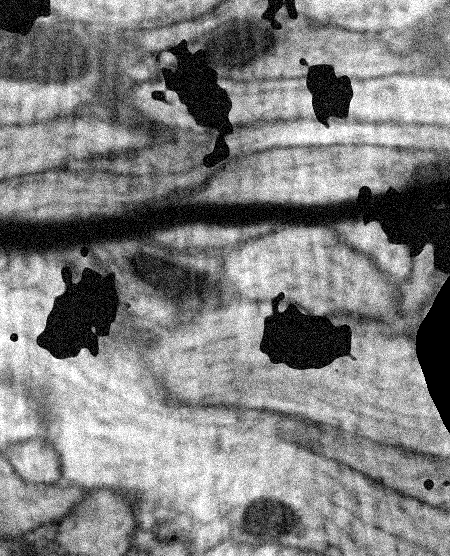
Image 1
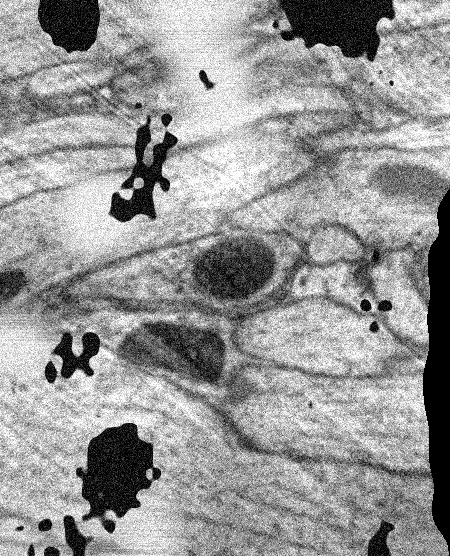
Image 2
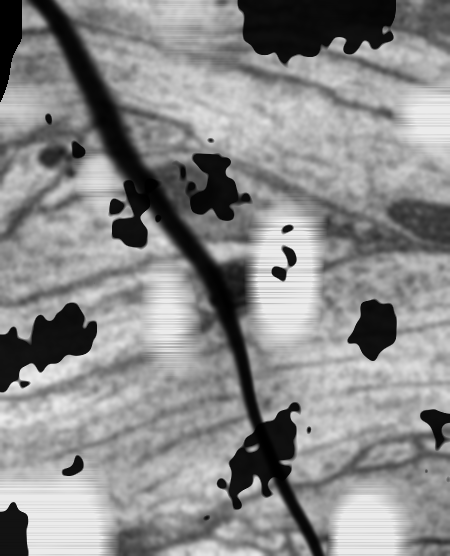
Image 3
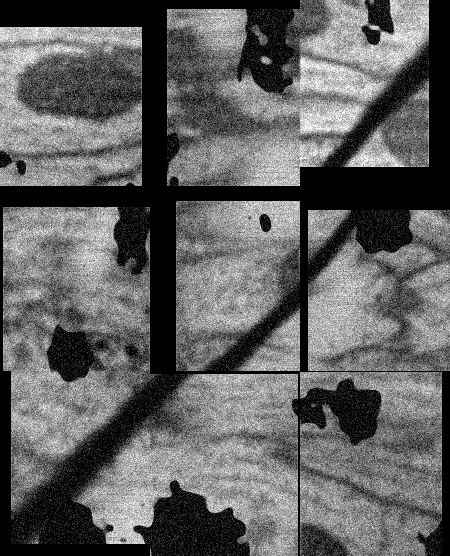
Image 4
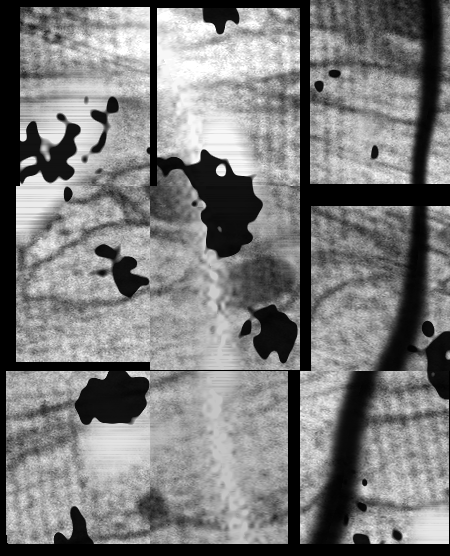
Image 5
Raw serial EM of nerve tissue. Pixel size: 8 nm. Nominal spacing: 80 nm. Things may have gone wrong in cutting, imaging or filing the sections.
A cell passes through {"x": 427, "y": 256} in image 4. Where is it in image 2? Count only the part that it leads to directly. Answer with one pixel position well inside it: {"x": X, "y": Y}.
{"x": 326, "y": 245}

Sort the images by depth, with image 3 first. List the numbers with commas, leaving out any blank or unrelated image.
3, 2, 5, 1, 4

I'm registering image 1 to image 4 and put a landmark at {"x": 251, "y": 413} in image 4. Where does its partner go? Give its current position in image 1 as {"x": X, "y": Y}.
{"x": 222, "y": 389}

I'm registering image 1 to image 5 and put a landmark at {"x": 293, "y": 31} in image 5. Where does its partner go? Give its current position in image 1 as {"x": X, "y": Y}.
{"x": 158, "y": 80}

